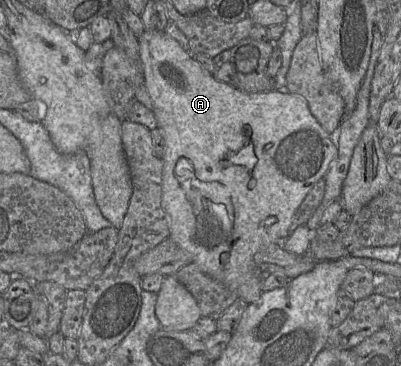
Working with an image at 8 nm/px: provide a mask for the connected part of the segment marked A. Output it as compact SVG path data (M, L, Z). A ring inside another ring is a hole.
M158 29L145 30L138 38L139 57L144 84L153 103L152 112L157 121L165 146L162 156L162 207L169 225L169 238L191 257L191 263L210 277L220 281L248 304L256 302L262 293L263 273L254 262L254 255L271 244L283 245L290 235L289 227L300 204L313 186L327 173L331 163L337 158L338 149L333 136L329 135L312 115L306 100L285 90L271 90L247 93L227 83L221 82L206 71L188 51L176 40Z

